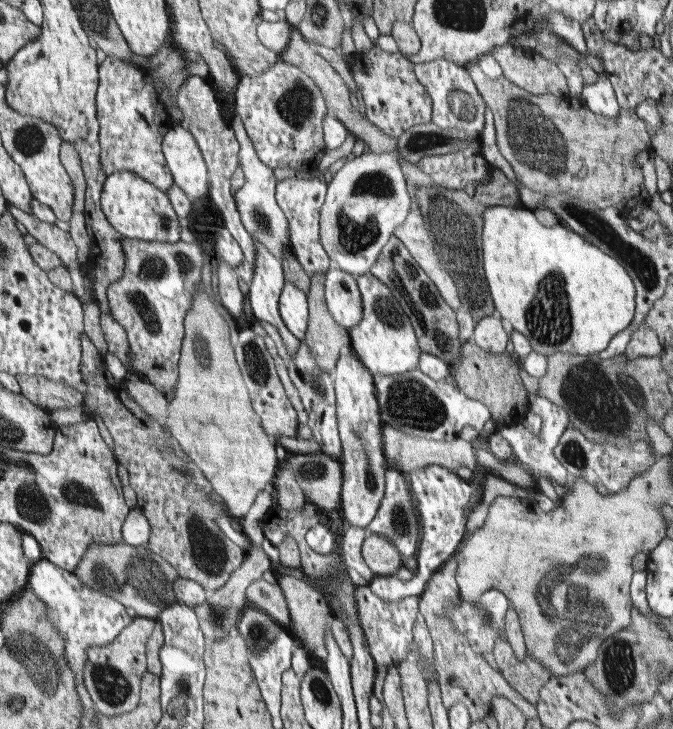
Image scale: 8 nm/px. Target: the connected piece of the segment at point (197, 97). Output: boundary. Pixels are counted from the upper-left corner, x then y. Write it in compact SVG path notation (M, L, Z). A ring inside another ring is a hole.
M197 75L188 77L177 90L177 106L179 106L184 120L180 126L194 135L201 153L205 154L211 178L211 199L221 212L225 227L240 245L240 249L243 250L244 258L238 265L238 274L241 274L242 280L249 284L257 261L257 254L255 254L257 247L254 246L251 234L246 230L246 226L242 222L235 196L232 195L232 186L230 185L230 178L232 178L233 172L239 166L239 142L231 126L222 123L218 105L215 103L215 92L209 85L208 79Z

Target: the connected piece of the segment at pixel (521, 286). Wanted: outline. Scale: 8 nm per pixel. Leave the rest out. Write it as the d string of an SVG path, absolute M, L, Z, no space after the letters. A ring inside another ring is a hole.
M489 206L482 211L484 269L492 290L496 314L506 318L514 331L524 334L532 352L550 356L566 352L588 356L606 350L616 334L630 326L637 297L633 278L618 259L602 252L564 224L547 226L529 208Z

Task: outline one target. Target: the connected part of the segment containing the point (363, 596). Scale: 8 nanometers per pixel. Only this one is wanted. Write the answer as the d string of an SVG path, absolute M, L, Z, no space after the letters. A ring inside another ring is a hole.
M369 585L357 588L356 612L359 616L365 638L368 640L374 658L381 665L397 665L406 660L413 642L413 622L419 613L419 596L407 596L396 602L388 602L376 596Z

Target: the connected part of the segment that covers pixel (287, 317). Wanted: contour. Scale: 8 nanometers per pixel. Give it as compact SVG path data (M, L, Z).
M286 281L279 298L279 313L287 330L304 340L309 322L306 292L293 282Z

